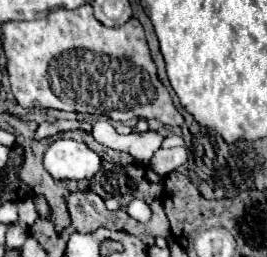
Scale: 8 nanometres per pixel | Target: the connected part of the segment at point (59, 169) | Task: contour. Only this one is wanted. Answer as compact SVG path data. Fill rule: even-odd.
M57 139L45 151L45 169L53 179L93 179L101 169L101 157L85 143L75 139Z

